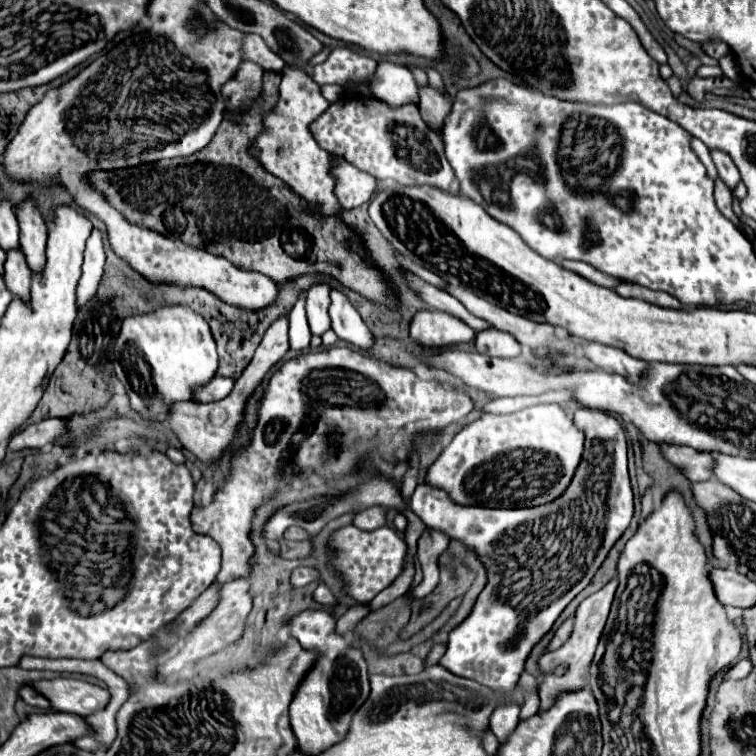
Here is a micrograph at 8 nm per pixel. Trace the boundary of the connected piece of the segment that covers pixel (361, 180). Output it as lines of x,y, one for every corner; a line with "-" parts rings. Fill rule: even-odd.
335,157
335,161
335,195
343,209
353,209
367,203
371,199
371,193
375,193
377,189
377,181
371,175
357,171
357,167
353,167
341,157

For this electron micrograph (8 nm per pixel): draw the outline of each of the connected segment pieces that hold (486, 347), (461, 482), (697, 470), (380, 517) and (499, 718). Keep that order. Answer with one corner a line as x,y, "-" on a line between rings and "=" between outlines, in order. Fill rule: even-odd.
495,327
483,329
475,335
475,349
483,355
491,357
517,357
521,355
519,343
513,335
507,335
505,331
499,331
=
535,405
535,407
527,407
521,409
517,413
511,415
491,415
491,413
483,413
479,419
475,419
473,423
465,425
451,441
449,447
443,449
443,453
439,455
439,459
429,467
427,473
427,483
431,483
433,487
443,487
451,499
455,499
455,503
463,503
463,505
481,505
481,507
537,507
537,505
545,505
555,501
559,495
563,495
583,459
583,443
585,443
585,433
581,429
575,427
573,419
559,407
559,405
=
661,445
663,455
677,465
691,483
695,481
707,481
713,477
715,459
707,453
695,451
691,447
675,447
675,445
=
379,506
371,507
358,512
353,524
361,530
372,531
386,524
386,513
=
499,707
495,715
491,715
491,731
495,733
499,747
507,743
507,737
511,731
515,731
515,725
519,723
519,707

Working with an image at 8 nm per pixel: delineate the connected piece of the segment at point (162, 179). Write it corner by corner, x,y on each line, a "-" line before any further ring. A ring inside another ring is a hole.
247,111
247,115
243,115
243,119
239,119
239,127
227,127
227,123
221,123
215,137
207,143
207,147
203,147
203,151
195,153
195,155
189,155
189,157
175,157
175,159
163,159
159,163
149,163
149,165
141,165
141,167
133,167
133,169
121,169
121,171
93,171
89,175
89,181
91,185
103,193
111,203
113,207
117,207
119,211
123,211
123,215
127,219
131,219
131,223
139,225
139,227
147,227
147,229
153,229
153,231
159,231
159,225
163,225
167,229
167,233
161,233
161,235
169,235
173,239
183,239
187,245
195,245
195,247
203,247
205,251
213,251
215,255
223,255
227,259
231,259
233,263
239,263
239,267
247,267
249,271
259,271
267,277
271,277
273,281
287,281
287,279
293,279
293,277
299,277
303,273
327,273
327,275
333,275
337,281
341,281
345,287
361,293
363,297
371,299
371,301
377,301
377,303
383,303
383,305
389,305
389,307
395,307
397,305
397,299
393,297
393,293
389,291
387,283
383,281
383,275
379,269
371,267
369,259
367,259
367,251
363,249
361,245
361,237
347,225
343,225
339,221
339,217
331,217
331,219
323,219
321,215
307,215
303,211
303,199
299,199
295,193
291,193
291,189
275,179
273,175
267,175
267,171
263,171
263,167
259,167
259,163
255,163
255,159
251,159
251,155
247,155
247,139
251,139
251,135
255,135
255,131
259,131
259,113
257,111
-
173,209
179,209
185,217
187,213
187,223
185,227
181,229
179,237
175,237
175,219
173,219

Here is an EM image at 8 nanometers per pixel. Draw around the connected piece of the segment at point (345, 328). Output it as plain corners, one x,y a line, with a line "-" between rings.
331,289
329,317
331,317
331,329
337,333
339,339
345,339
359,349
367,349
373,345
371,331
367,329
357,309
351,305
351,301
339,289

